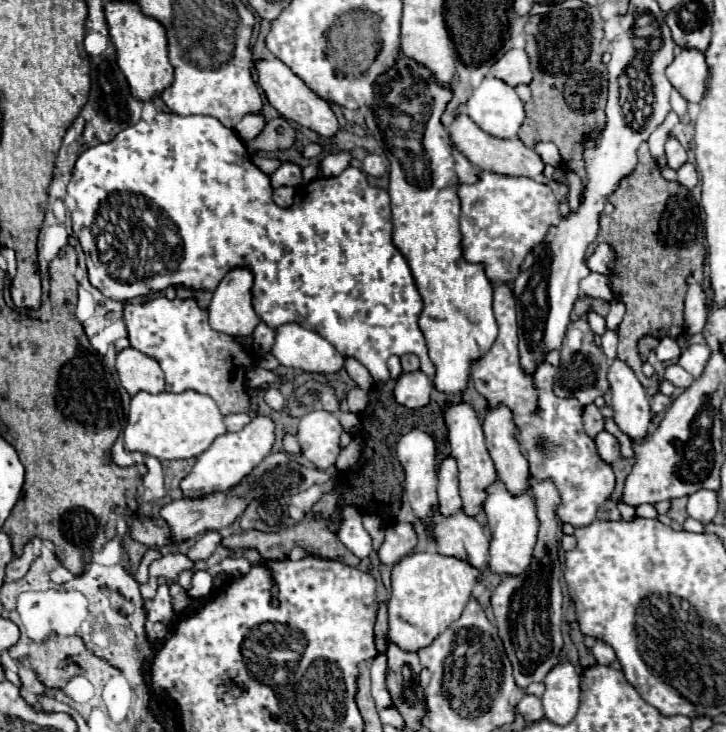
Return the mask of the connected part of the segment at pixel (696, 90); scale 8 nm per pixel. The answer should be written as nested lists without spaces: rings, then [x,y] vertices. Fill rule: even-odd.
[[[684,48],[666,68],[666,76],[688,102],[698,102],[706,90],[706,56],[694,48]]]

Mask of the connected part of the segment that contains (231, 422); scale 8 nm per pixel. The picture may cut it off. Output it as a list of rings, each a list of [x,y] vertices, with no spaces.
[[[236,412],[236,414],[228,414],[228,416],[224,416],[224,424],[226,424],[226,428],[238,428],[238,430],[242,430],[248,422],[250,422],[250,416],[244,414],[244,412]]]

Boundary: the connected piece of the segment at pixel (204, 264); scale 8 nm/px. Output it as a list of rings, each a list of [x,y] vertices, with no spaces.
[[[156,114],[152,122],[140,120],[138,124],[132,124],[118,132],[118,136],[110,142],[96,144],[88,150],[84,150],[72,170],[72,178],[68,182],[68,194],[76,200],[76,208],[72,212],[72,228],[76,238],[82,244],[82,250],[86,254],[86,266],[88,266],[88,280],[94,284],[104,296],[112,300],[132,300],[140,296],[148,296],[152,292],[164,292],[168,286],[182,286],[188,290],[208,290],[214,292],[220,284],[220,280],[234,268],[248,268],[254,274],[252,284],[252,306],[262,322],[266,322],[272,330],[280,328],[288,322],[298,322],[304,328],[310,328],[318,332],[324,340],[330,340],[338,352],[346,358],[354,358],[360,364],[368,368],[372,378],[376,382],[386,382],[390,378],[386,360],[396,354],[416,354],[420,358],[420,370],[434,378],[434,364],[430,364],[430,356],[426,352],[426,338],[422,336],[422,330],[418,328],[418,316],[422,314],[422,296],[418,292],[418,286],[414,282],[414,276],[410,272],[410,266],[406,258],[400,254],[400,250],[392,244],[392,216],[390,216],[390,198],[388,192],[368,184],[368,178],[362,170],[348,166],[340,176],[334,178],[314,178],[312,182],[296,188],[296,198],[290,208],[280,208],[274,204],[272,198],[273,188],[270,176],[264,174],[258,166],[252,164],[248,158],[248,150],[244,142],[238,138],[238,134],[232,128],[226,128],[220,120],[214,120],[212,116],[178,116],[178,114]]]

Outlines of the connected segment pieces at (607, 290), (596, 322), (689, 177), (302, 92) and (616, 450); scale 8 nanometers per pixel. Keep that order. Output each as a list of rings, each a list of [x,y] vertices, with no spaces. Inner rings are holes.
[[[590,272],[586,278],[580,280],[580,294],[590,296],[590,298],[598,298],[604,302],[610,302],[616,298],[610,280],[606,276],[594,274],[594,272]]]
[[[586,312],[586,322],[590,324],[590,328],[592,328],[592,332],[594,334],[604,334],[606,332],[606,322],[604,322],[604,318],[602,316],[598,316],[596,312]]]
[[[684,164],[680,170],[678,170],[678,182],[682,186],[686,186],[688,190],[692,190],[696,184],[698,184],[698,174],[696,174],[696,168],[692,164]]]
[[[260,60],[256,62],[258,68],[258,84],[262,86],[268,102],[286,118],[292,120],[304,128],[314,130],[316,134],[324,136],[324,138],[334,138],[340,130],[338,118],[332,112],[330,104],[326,100],[322,100],[314,90],[306,88],[306,84],[302,84],[302,80],[298,80],[298,76],[294,76],[294,72],[280,60]]]
[[[602,430],[594,440],[596,440],[598,456],[602,456],[602,460],[606,460],[606,464],[614,466],[616,460],[620,458],[620,444],[618,444],[618,440],[612,434],[608,434],[606,430]]]

